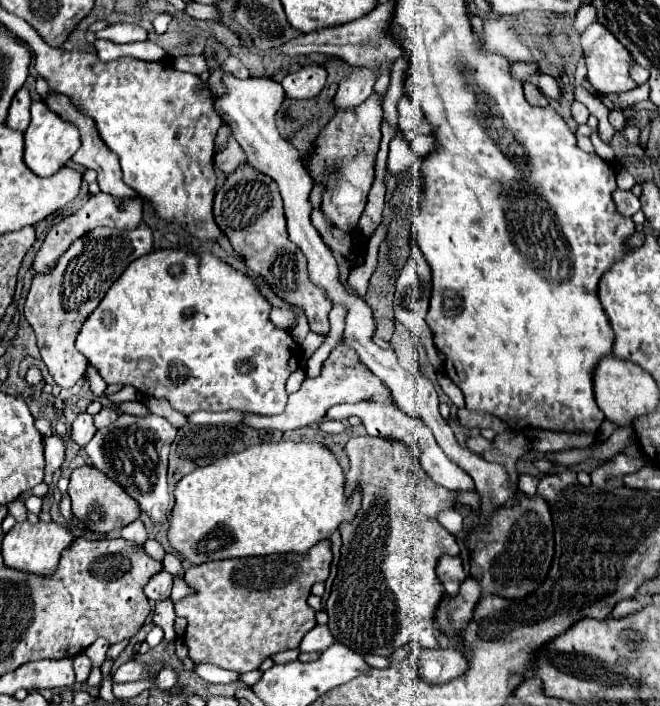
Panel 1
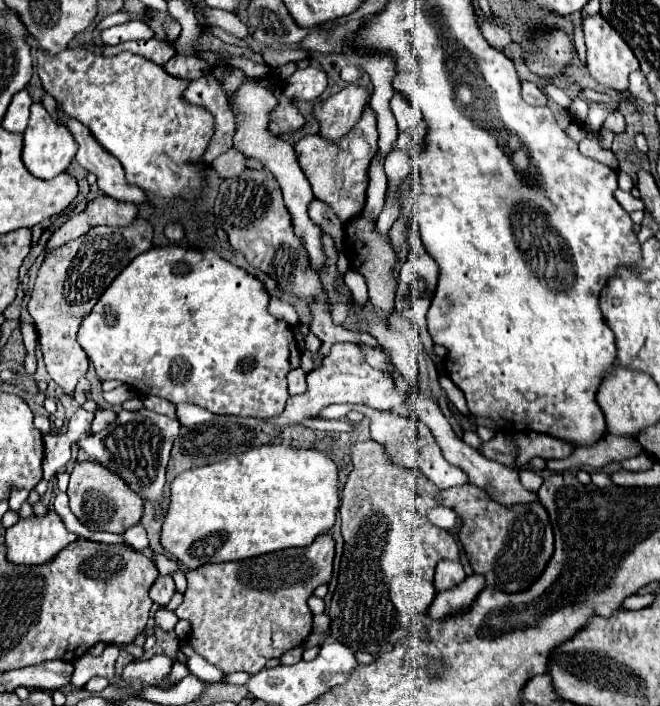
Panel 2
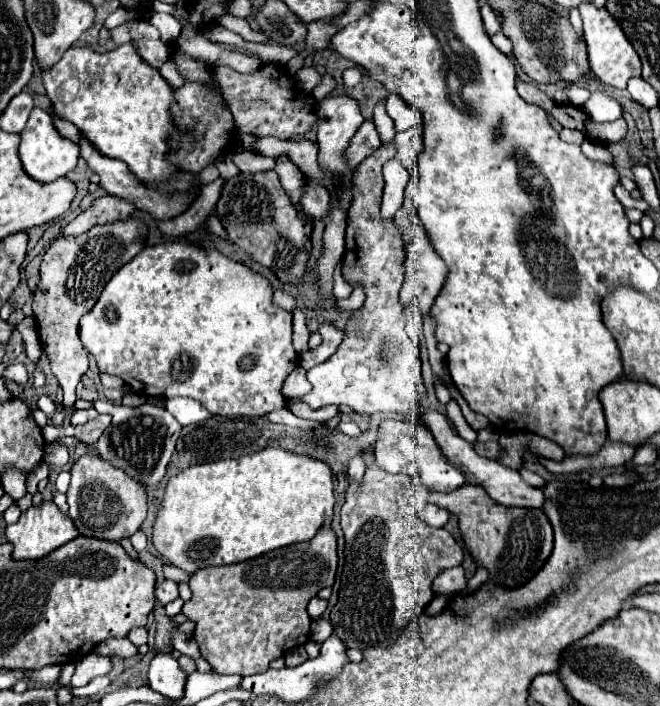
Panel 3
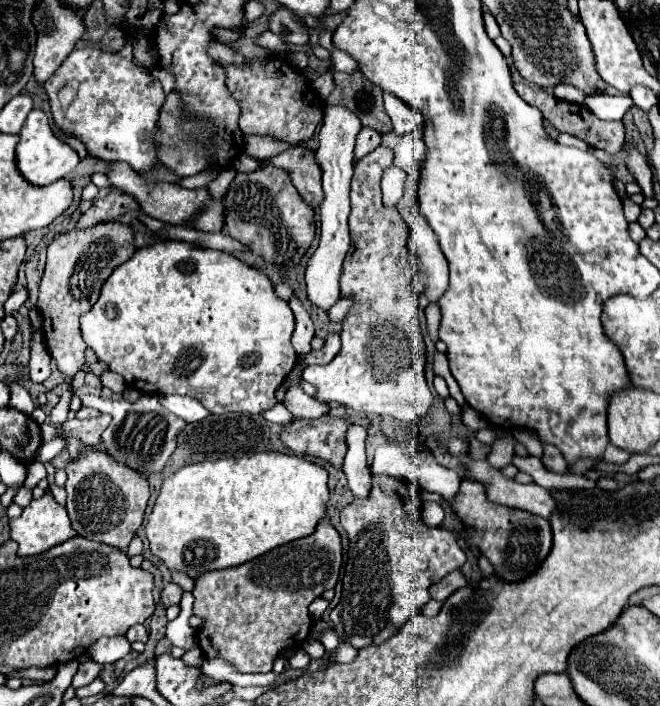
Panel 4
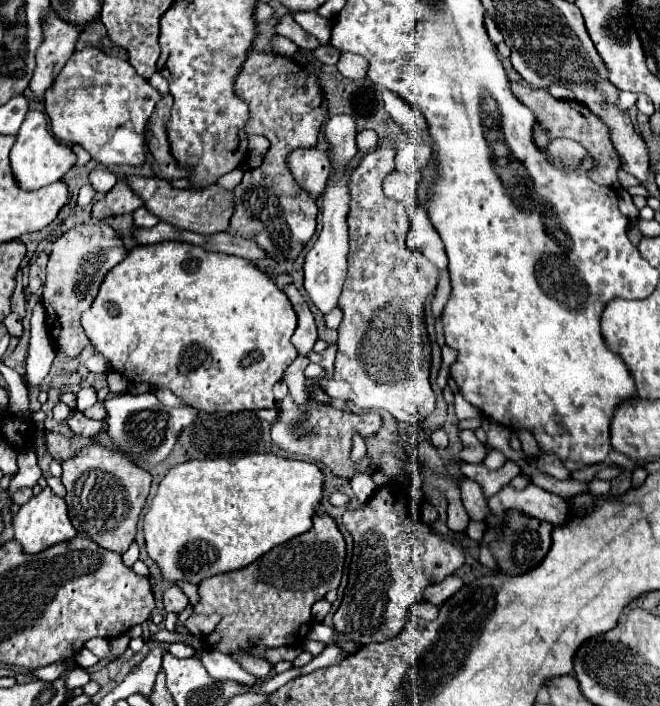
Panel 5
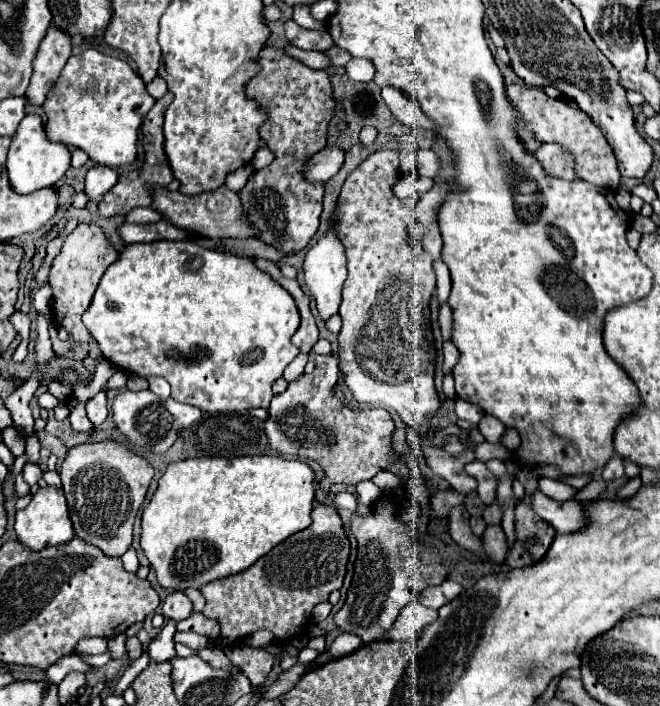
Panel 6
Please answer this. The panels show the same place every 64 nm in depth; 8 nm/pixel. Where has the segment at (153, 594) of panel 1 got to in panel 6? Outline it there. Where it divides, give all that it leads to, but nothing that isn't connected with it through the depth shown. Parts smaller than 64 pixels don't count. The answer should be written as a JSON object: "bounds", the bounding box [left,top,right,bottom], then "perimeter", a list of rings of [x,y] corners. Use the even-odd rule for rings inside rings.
{"bounds":[162,592,192,622],"perimeter":[[[170,592],[162,604],[162,614],[164,618],[174,618],[180,622],[192,614],[192,602],[184,592]]]}

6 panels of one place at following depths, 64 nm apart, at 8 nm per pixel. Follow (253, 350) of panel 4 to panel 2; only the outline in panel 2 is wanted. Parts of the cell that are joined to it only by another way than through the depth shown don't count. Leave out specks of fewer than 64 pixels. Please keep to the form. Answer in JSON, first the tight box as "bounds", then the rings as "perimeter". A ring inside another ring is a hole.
{"bounds":[78,248,302,418],"perimeter":[[[152,248],[132,260],[108,286],[96,308],[82,320],[78,342],[102,382],[120,380],[144,396],[160,396],[172,404],[196,404],[214,414],[272,418],[286,406],[290,396],[286,376],[300,366],[302,352],[296,348],[290,326],[270,316],[268,300],[260,280],[212,250]]]}

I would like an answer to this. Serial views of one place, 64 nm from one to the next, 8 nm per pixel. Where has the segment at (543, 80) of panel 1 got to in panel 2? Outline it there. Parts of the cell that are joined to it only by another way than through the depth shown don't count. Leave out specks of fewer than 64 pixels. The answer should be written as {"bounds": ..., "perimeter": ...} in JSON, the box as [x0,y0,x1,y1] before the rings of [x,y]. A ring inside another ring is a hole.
{"bounds":[542,81,572,109],"perimeter":[[[549,81],[542,90],[548,99],[553,100],[563,108],[568,109],[572,103],[572,100],[565,94],[565,92],[557,86],[554,86],[551,81]]]}

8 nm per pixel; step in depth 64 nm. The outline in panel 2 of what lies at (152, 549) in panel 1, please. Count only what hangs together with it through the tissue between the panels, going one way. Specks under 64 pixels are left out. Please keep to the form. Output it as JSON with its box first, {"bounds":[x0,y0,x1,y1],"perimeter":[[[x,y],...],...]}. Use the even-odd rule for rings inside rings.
{"bounds":[152,550,178,574],"perimeter":[[[152,550],[152,554],[154,554],[154,562],[156,562],[160,574],[172,574],[174,570],[178,570],[178,562],[174,562],[174,560],[170,560],[164,554],[158,554],[154,550]]]}

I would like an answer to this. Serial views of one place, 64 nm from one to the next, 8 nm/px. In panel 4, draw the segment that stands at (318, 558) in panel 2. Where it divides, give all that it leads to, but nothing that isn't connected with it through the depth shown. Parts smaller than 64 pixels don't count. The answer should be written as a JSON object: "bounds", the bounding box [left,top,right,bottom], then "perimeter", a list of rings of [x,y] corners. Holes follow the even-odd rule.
{"bounds":[194,518,340,672],"perimeter":[[[322,518],[316,526],[316,532],[308,538],[294,540],[290,544],[278,546],[260,558],[254,558],[246,564],[204,572],[194,580],[194,616],[202,618],[204,624],[198,630],[198,644],[206,658],[222,658],[232,664],[238,672],[270,672],[274,660],[282,650],[298,648],[310,634],[312,618],[308,620],[308,606],[324,590],[334,588],[340,572],[340,534],[332,528],[328,518]]]}

